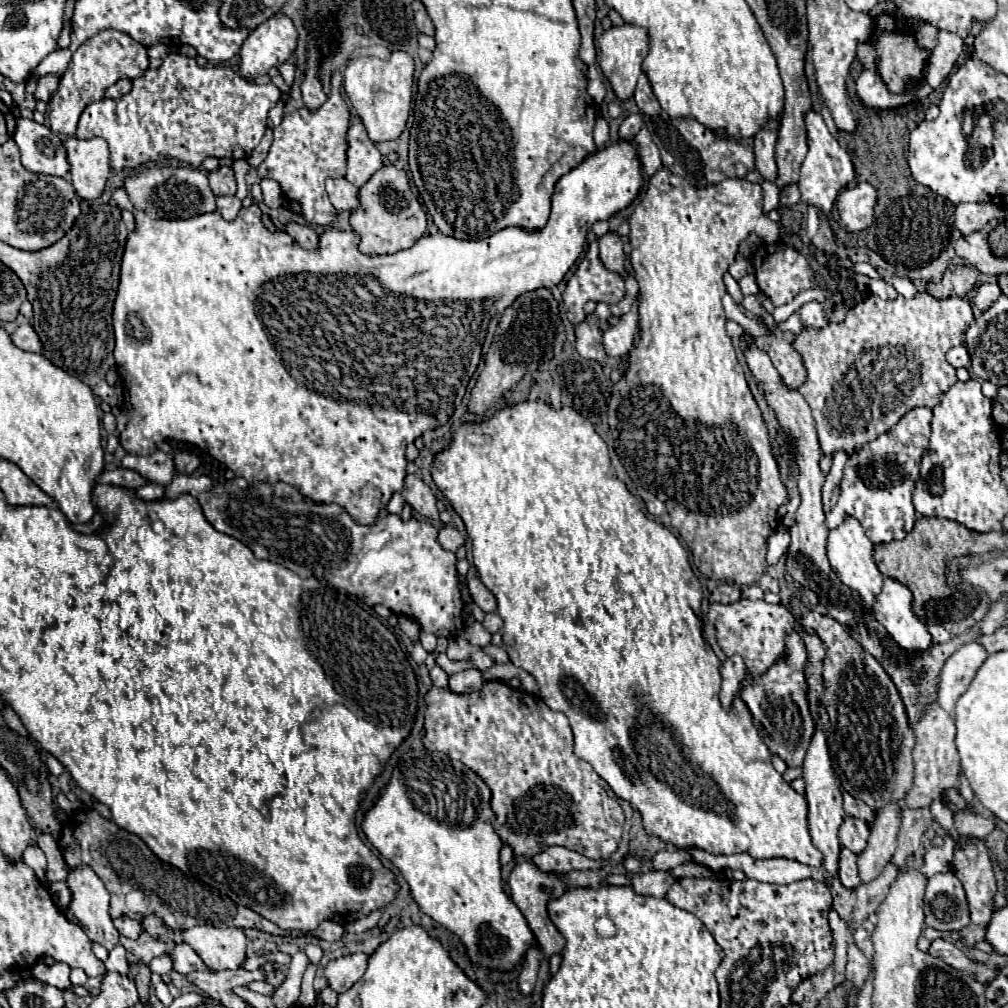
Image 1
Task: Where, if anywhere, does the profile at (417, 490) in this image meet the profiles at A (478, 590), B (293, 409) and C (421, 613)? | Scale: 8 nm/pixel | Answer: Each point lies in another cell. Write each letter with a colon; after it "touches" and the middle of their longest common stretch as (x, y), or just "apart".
A: apart
B: touches (404, 483)
C: touches (422, 518)

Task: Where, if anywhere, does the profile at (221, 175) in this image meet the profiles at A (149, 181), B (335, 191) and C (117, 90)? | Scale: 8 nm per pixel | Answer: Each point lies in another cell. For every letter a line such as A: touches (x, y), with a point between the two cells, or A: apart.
A: touches (209, 185)
B: apart
C: apart

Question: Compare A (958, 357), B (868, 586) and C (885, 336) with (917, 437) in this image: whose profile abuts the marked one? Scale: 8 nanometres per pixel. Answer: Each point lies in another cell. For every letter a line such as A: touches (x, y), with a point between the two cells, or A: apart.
A: apart
B: touches (858, 523)
C: touches (891, 429)

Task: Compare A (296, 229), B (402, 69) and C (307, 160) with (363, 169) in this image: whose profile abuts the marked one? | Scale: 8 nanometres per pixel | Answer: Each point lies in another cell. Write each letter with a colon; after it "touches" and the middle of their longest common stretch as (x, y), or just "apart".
A: apart
B: touches (364, 127)
C: touches (346, 144)

